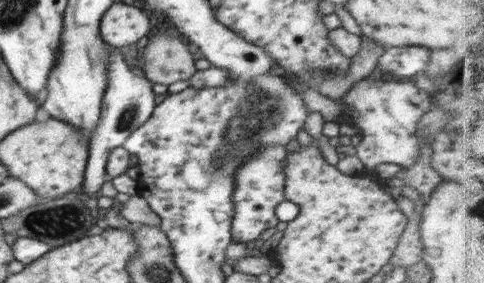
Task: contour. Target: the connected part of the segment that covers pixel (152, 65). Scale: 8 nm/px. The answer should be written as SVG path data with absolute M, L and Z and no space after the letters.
M162 32L150 36L147 45L140 49L144 60L145 77L152 83L164 84L167 87L180 80L189 80L197 71L194 66L195 60L188 51L188 43L183 38L172 37Z

